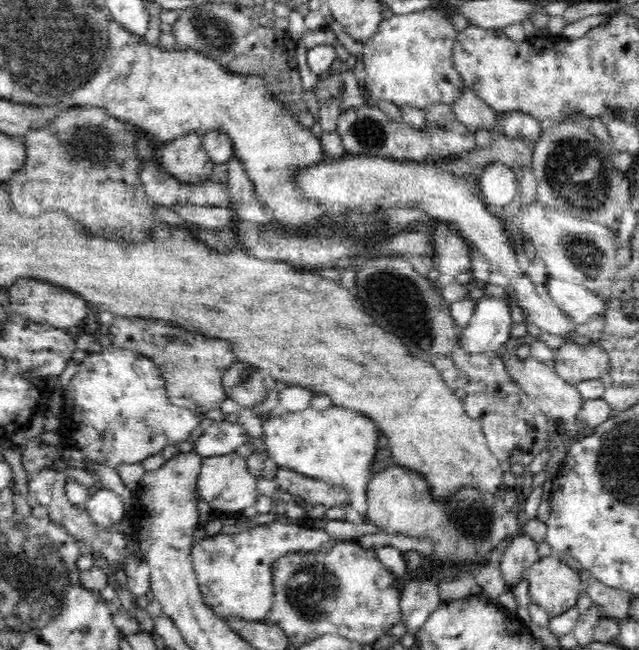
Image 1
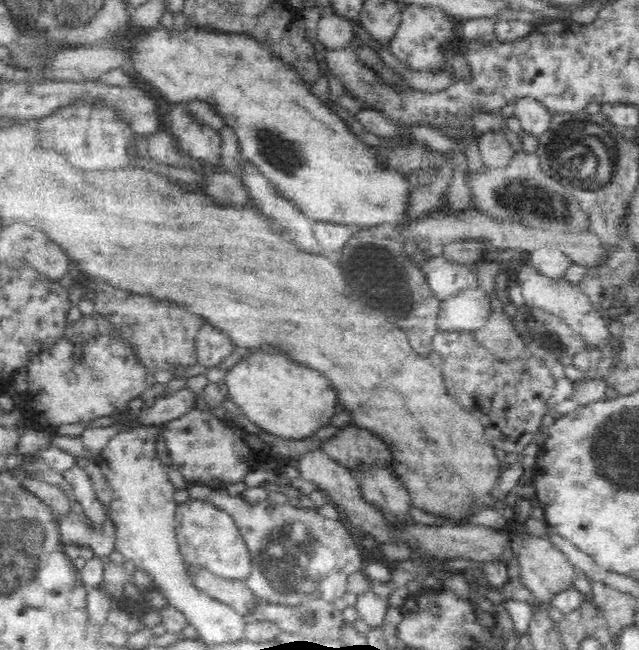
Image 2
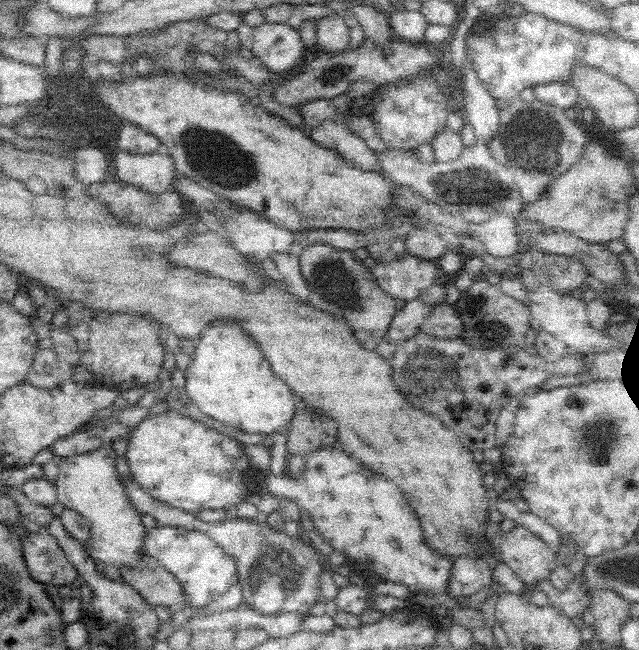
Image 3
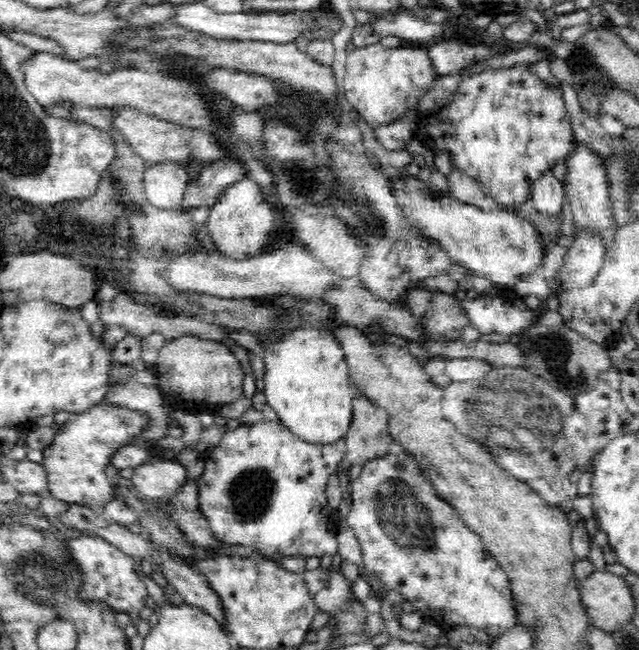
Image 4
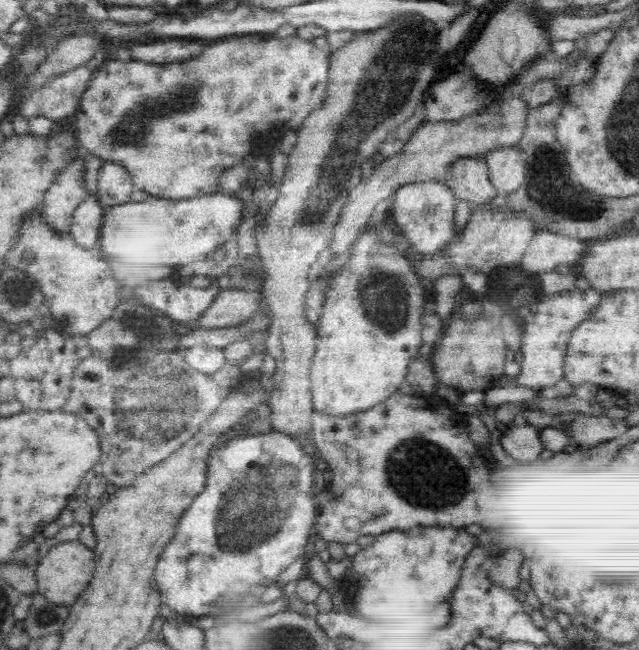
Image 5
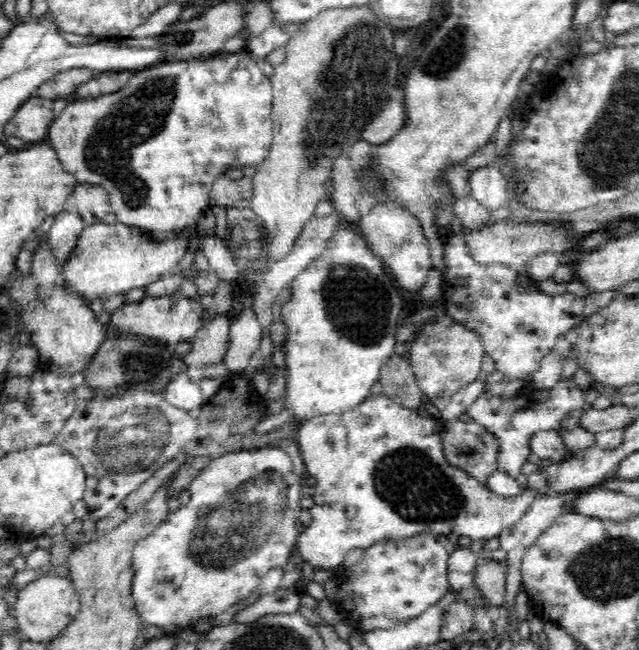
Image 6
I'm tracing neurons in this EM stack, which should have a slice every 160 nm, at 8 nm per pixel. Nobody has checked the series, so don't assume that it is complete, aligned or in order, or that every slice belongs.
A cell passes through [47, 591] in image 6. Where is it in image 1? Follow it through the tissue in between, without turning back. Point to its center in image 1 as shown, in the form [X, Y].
[552, 584]

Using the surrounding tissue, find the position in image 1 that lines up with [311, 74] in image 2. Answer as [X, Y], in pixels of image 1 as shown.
[310, 104]

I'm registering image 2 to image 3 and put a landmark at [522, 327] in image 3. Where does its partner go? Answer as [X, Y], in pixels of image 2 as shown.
[561, 336]

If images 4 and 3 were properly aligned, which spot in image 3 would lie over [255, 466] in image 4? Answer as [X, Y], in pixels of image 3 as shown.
[173, 435]

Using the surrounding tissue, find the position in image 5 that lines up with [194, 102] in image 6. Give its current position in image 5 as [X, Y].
[238, 76]

